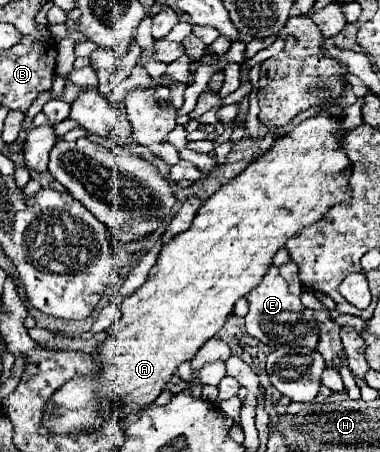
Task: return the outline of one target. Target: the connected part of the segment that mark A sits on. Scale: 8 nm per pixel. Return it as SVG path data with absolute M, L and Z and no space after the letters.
M319 113L301 121L293 131L277 139L245 171L233 177L201 205L193 225L161 249L143 287L137 289L135 295L123 299L121 317L113 323L109 329L109 339L95 355L103 365L103 373L93 377L75 377L51 397L53 411L45 417L45 425L51 433L69 435L83 429L101 427L101 397L121 401L127 411L149 407L159 397L177 367L191 361L197 351L225 325L235 303L259 285L267 269L273 265L275 253L285 247L287 239L297 235L303 227L317 223L333 205L343 201L345 189L349 187L351 161L343 153L343 137L337 137L341 131L341 119L329 113Z

